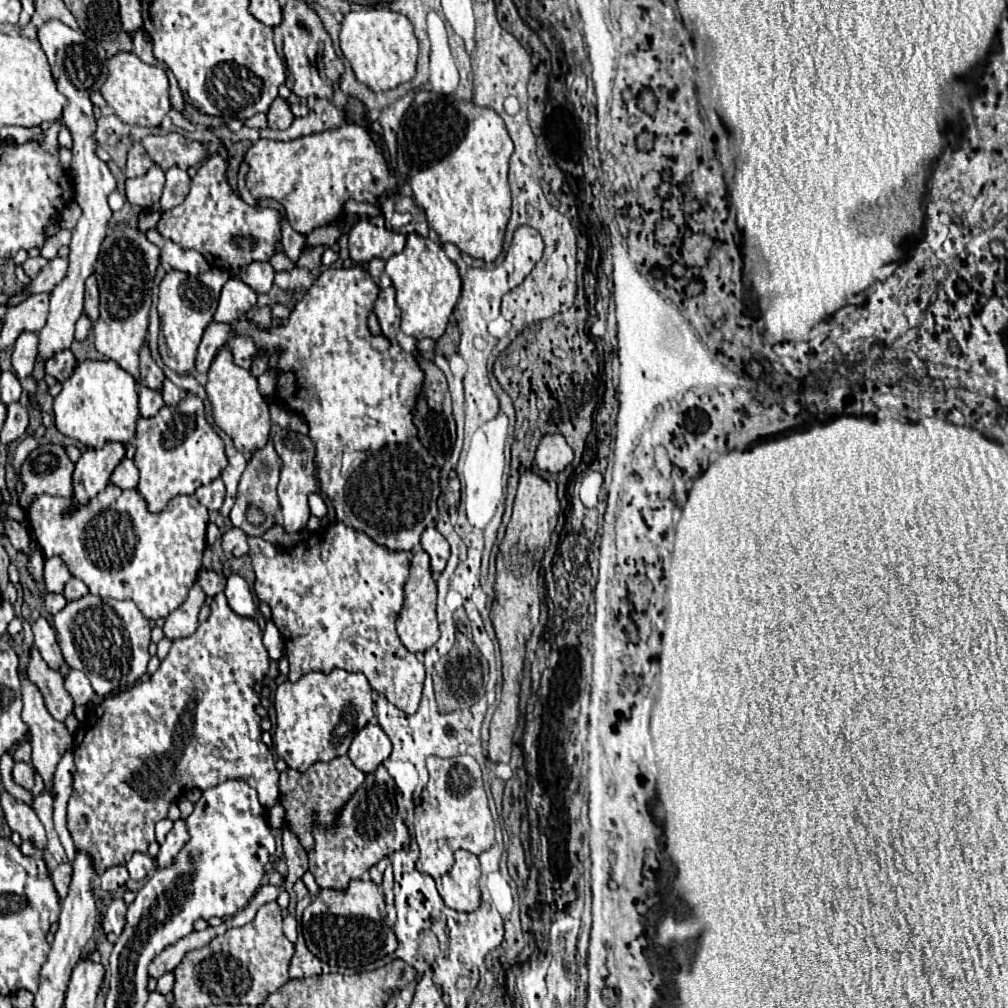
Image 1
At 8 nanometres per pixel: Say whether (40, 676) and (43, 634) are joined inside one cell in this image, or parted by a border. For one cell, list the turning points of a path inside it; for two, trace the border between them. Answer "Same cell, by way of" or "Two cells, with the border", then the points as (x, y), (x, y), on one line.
Two cells, with the border (33, 648), (40, 652), (42, 659), (48, 664), (50, 669), (59, 671)

